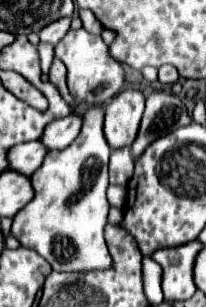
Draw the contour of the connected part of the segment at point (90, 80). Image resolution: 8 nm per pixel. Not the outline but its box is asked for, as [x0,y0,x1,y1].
[55,29,125,105]

